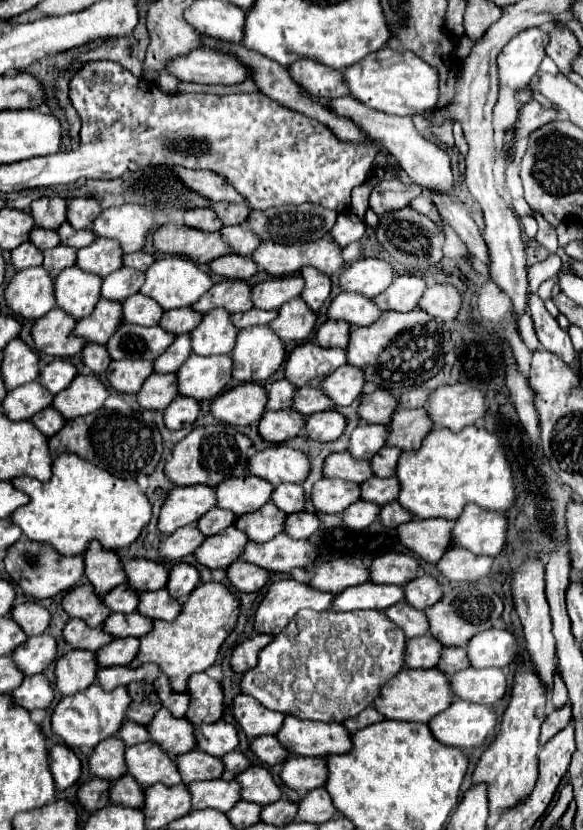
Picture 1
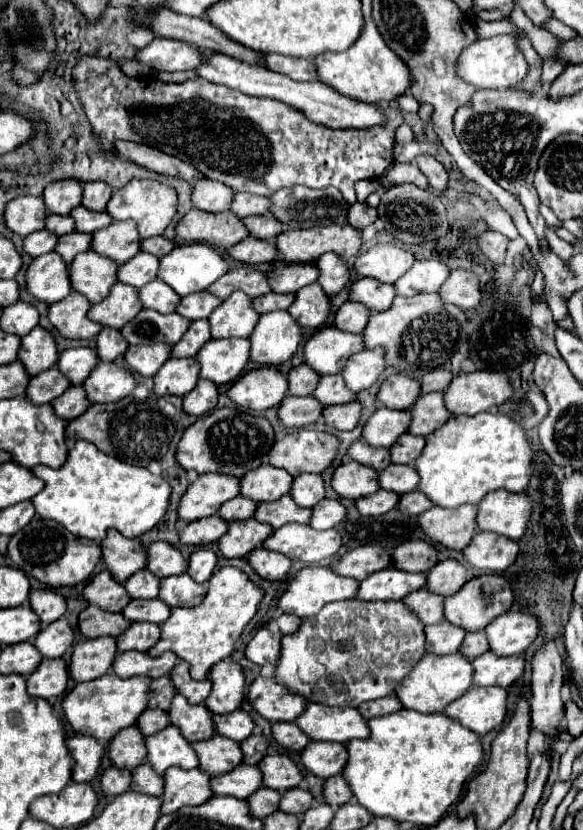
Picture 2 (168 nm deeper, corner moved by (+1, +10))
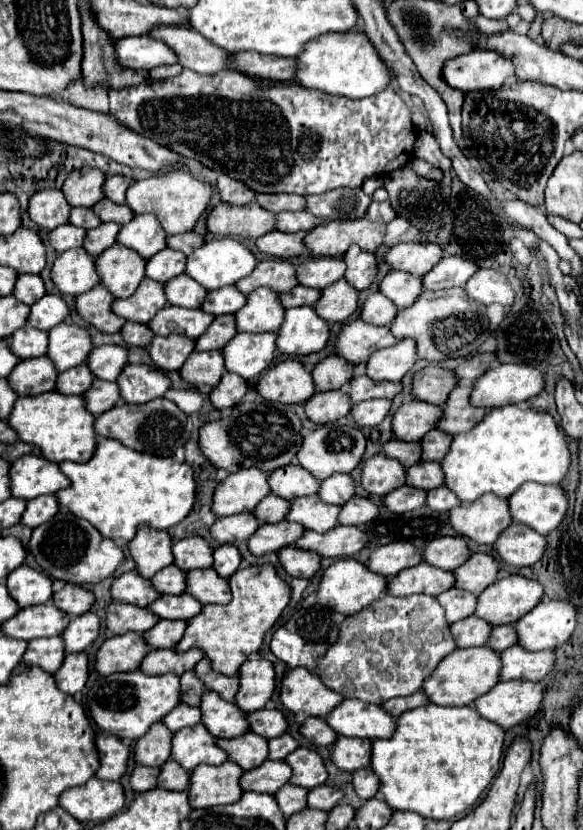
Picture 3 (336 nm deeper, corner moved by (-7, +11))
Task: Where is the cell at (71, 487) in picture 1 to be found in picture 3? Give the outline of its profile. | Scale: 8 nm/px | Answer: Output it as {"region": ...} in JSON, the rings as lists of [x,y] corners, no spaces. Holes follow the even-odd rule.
{"region":[[[99,439],[87,463],[65,461],[59,467],[71,479],[71,487],[57,493],[61,507],[87,519],[109,539],[131,541],[141,523],[149,523],[155,529],[169,529],[181,523],[195,505],[195,477],[191,465],[177,463],[171,457],[133,451],[115,439]]]}

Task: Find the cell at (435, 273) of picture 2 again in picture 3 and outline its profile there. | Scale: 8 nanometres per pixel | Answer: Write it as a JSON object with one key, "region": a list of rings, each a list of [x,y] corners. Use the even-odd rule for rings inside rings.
{"region":[[[443,257],[425,277],[425,289],[451,289],[463,287],[479,267],[463,257]]]}

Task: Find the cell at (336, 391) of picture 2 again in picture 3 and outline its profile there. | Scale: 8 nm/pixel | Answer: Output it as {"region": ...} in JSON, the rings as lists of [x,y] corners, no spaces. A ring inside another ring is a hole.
{"region":[[[361,375],[361,377],[353,377],[349,397],[351,397],[351,403],[361,403],[361,401],[367,401],[367,399],[377,399],[377,397],[393,399],[401,391],[403,391],[403,383],[373,381],[371,377]]]}

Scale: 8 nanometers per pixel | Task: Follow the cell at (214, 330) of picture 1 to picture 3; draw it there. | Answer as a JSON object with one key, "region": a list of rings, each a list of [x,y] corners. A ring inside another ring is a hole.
{"region":[[[269,287],[253,291],[247,299],[247,305],[235,313],[237,329],[249,333],[277,331],[285,317],[285,307],[279,301],[279,293]]]}

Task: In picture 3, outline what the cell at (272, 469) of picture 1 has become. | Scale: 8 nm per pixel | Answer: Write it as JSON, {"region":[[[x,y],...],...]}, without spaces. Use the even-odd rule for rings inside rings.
{"region":[[[325,425],[321,429],[315,429],[313,433],[309,433],[303,441],[303,447],[297,453],[299,465],[311,471],[317,479],[327,479],[333,473],[349,473],[361,463],[363,453],[367,447],[367,437],[363,435],[363,431],[359,427],[337,427],[337,425]]]}

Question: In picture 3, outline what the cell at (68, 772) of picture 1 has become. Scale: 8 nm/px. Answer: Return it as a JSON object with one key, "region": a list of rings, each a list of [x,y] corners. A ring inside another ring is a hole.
{"region":[[[101,733],[97,737],[97,749],[101,753],[101,769],[97,777],[103,781],[119,781],[127,771],[129,747],[115,735]]]}

